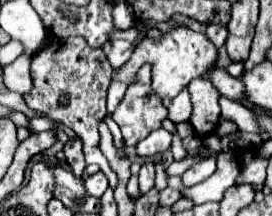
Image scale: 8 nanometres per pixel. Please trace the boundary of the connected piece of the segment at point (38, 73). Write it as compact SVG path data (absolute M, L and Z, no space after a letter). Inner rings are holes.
M69 37L69 39L57 39L57 43L47 43L37 55L33 55L31 61L31 77L33 77L33 89L23 95L27 101L27 107L41 111L49 115L55 123L61 123L65 127L71 127L85 143L87 147L87 163L101 165L101 171L107 176L110 186L117 186L117 176L105 155L99 149L99 131L97 123L105 117L105 97L111 83L113 69L109 65L107 55L103 49L93 49L85 39L81 37ZM67 95L69 101L61 105L61 97Z

